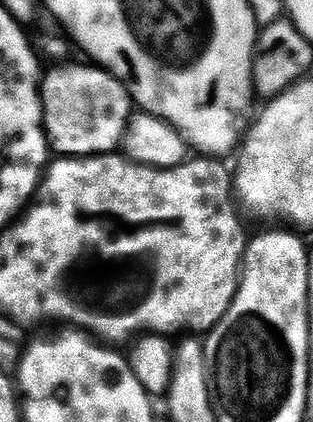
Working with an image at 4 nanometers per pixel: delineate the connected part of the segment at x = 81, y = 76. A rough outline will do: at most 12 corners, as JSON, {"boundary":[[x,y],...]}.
{"boundary":[[107,70],[43,75],[46,129],[57,155],[110,154],[134,114]]}

